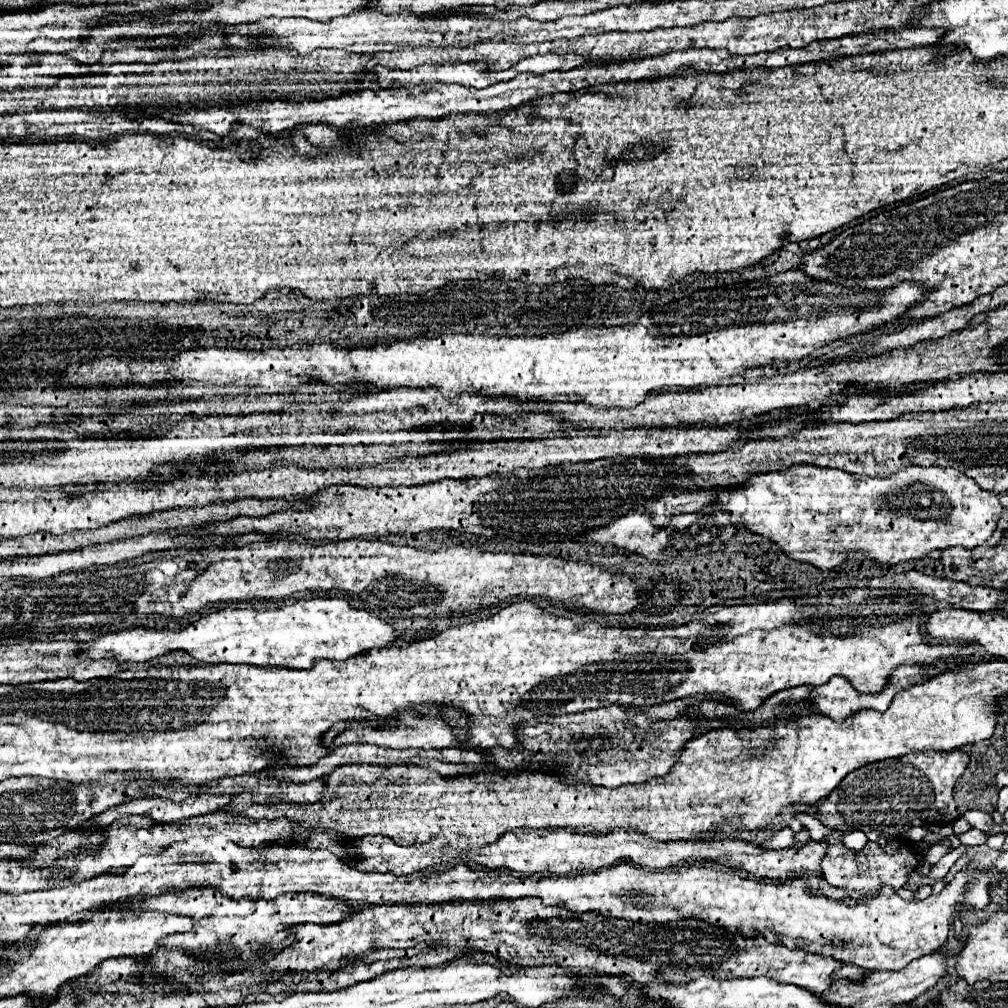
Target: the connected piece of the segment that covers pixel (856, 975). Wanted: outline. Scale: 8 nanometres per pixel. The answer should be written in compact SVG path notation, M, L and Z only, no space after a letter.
M842 965L840 971L836 971L836 979L850 979L854 983L860 983L864 977L866 977L866 971L862 967L852 967L852 965Z

